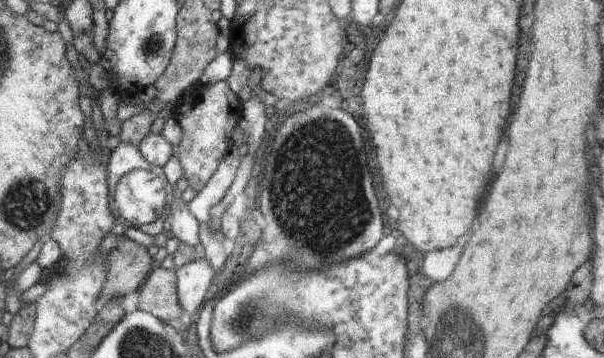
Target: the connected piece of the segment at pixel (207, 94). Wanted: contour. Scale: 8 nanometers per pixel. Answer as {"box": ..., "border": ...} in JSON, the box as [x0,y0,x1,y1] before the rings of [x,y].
{"box":[173,81,242,192],"border":[[[227,81],[204,86],[201,83],[185,97],[185,102],[173,109],[173,117],[181,126],[183,138],[180,145],[173,146],[173,154],[179,159],[183,168],[183,177],[189,187],[200,192],[217,171],[221,160],[229,153],[232,142],[232,131],[242,118],[242,101],[231,91]]]}

